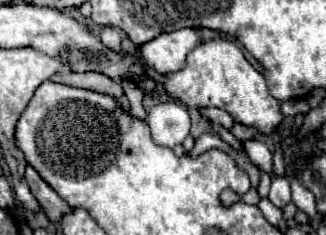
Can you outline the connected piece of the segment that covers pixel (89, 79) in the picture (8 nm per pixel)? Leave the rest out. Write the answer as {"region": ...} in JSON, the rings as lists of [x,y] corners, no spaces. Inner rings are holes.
{"region":[[[64,71],[64,73],[56,73],[52,77],[56,83],[64,83],[70,87],[82,87],[82,89],[90,89],[96,93],[104,93],[110,97],[122,97],[122,85],[112,81],[110,77],[102,75],[102,73],[74,73],[74,71]]]}

